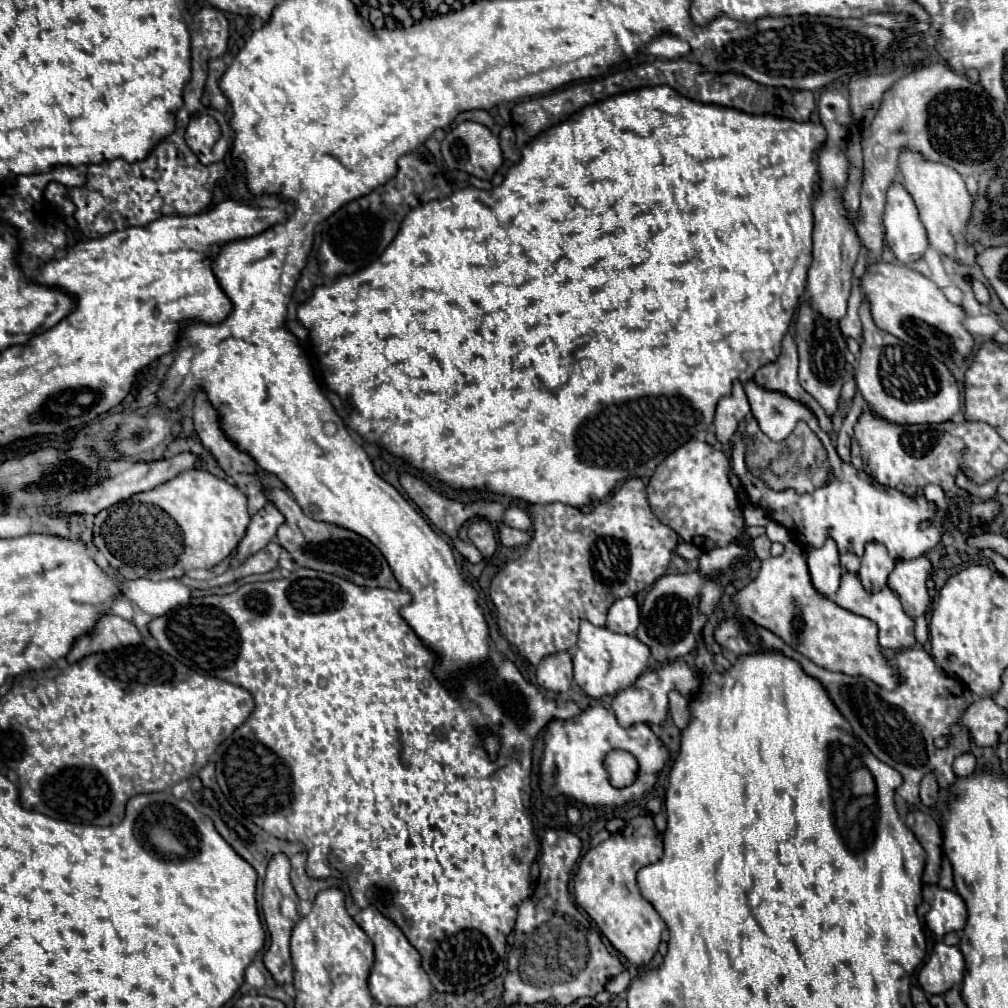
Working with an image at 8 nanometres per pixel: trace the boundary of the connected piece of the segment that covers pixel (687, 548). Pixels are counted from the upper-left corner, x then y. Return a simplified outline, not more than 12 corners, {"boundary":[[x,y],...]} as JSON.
{"boundary":[[680,542],[676,552],[686,560],[693,560],[702,550],[688,542]]}

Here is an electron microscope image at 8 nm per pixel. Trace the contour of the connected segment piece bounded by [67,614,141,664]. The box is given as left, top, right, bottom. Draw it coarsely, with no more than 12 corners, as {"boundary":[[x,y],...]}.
{"boundary":[[107,614],[77,638],[67,662],[141,644],[137,626]]}

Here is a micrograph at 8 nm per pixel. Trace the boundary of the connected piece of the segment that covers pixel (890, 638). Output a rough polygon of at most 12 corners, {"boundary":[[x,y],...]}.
{"boundary":[[843,574],[833,602],[879,626],[879,646],[915,644],[913,618],[883,588],[869,594]]}

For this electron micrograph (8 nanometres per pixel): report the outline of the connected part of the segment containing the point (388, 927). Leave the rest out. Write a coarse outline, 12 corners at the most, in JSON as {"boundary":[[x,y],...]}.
{"boundary":[[375,906],[353,918],[375,946],[373,998],[415,1006],[431,994],[419,952]]}

